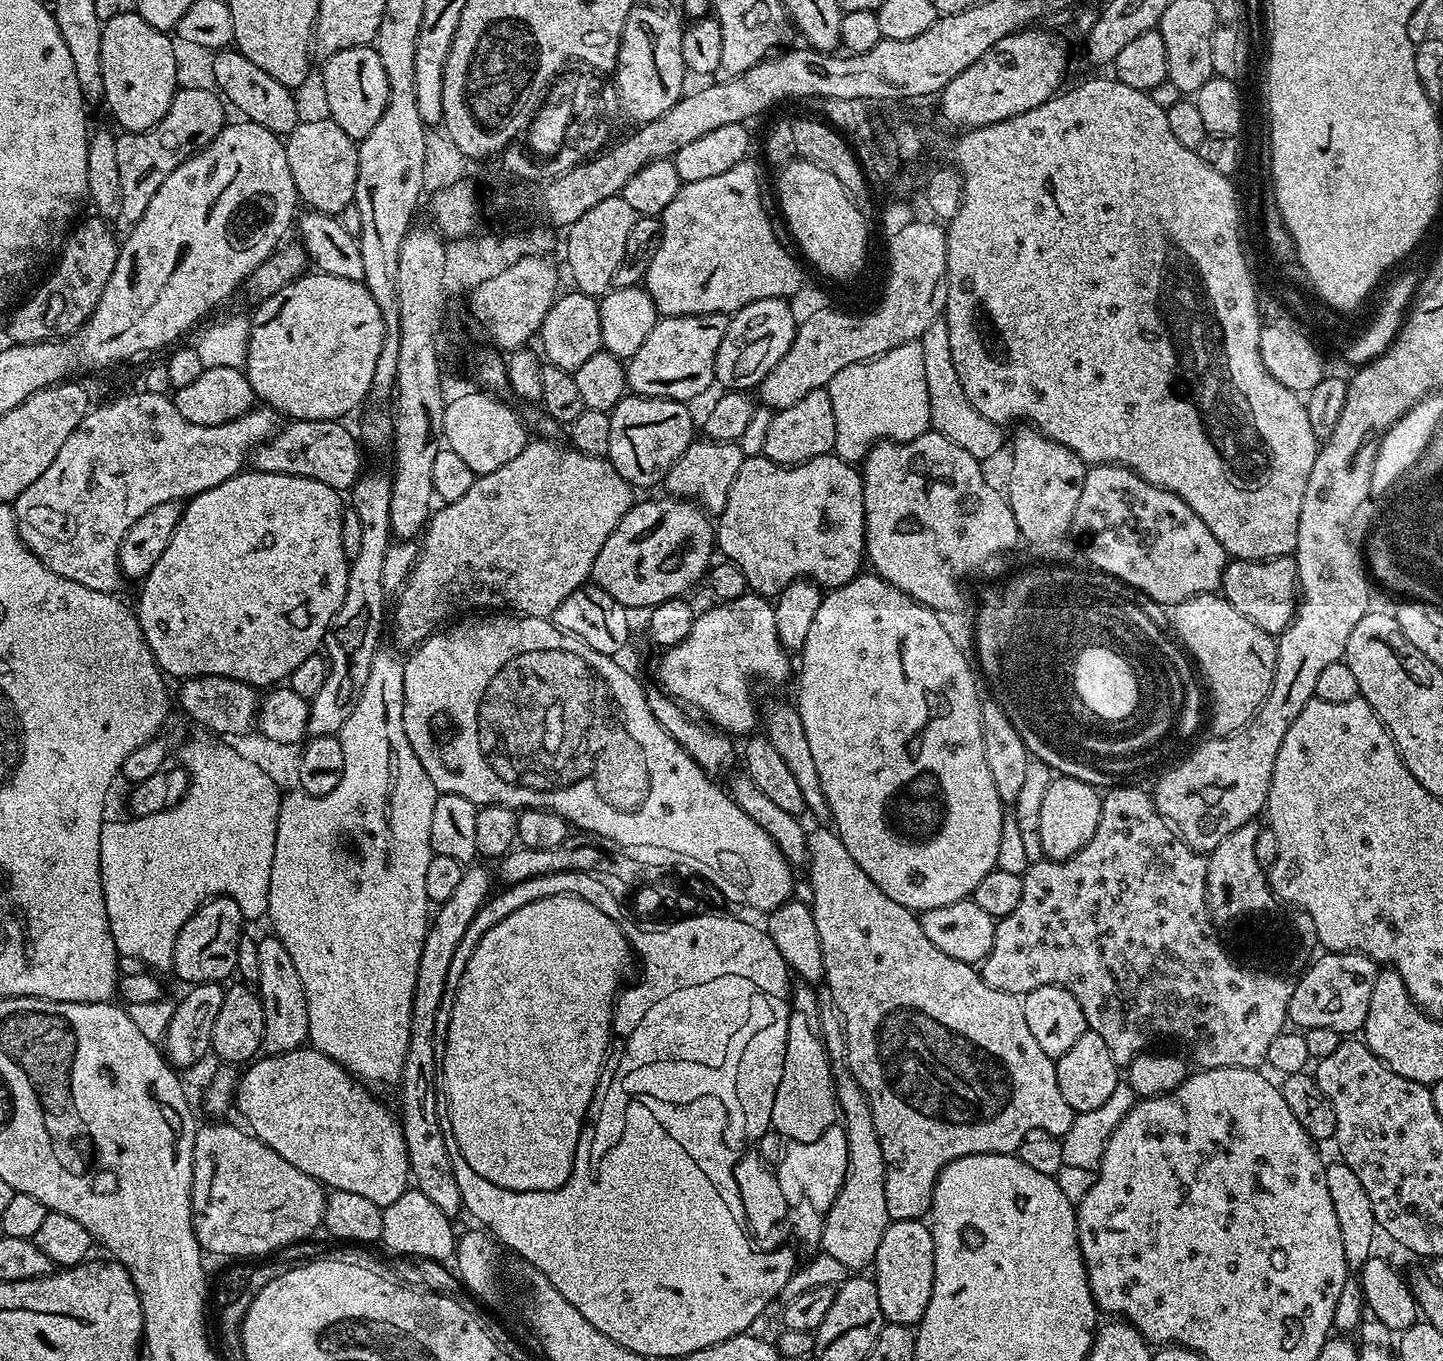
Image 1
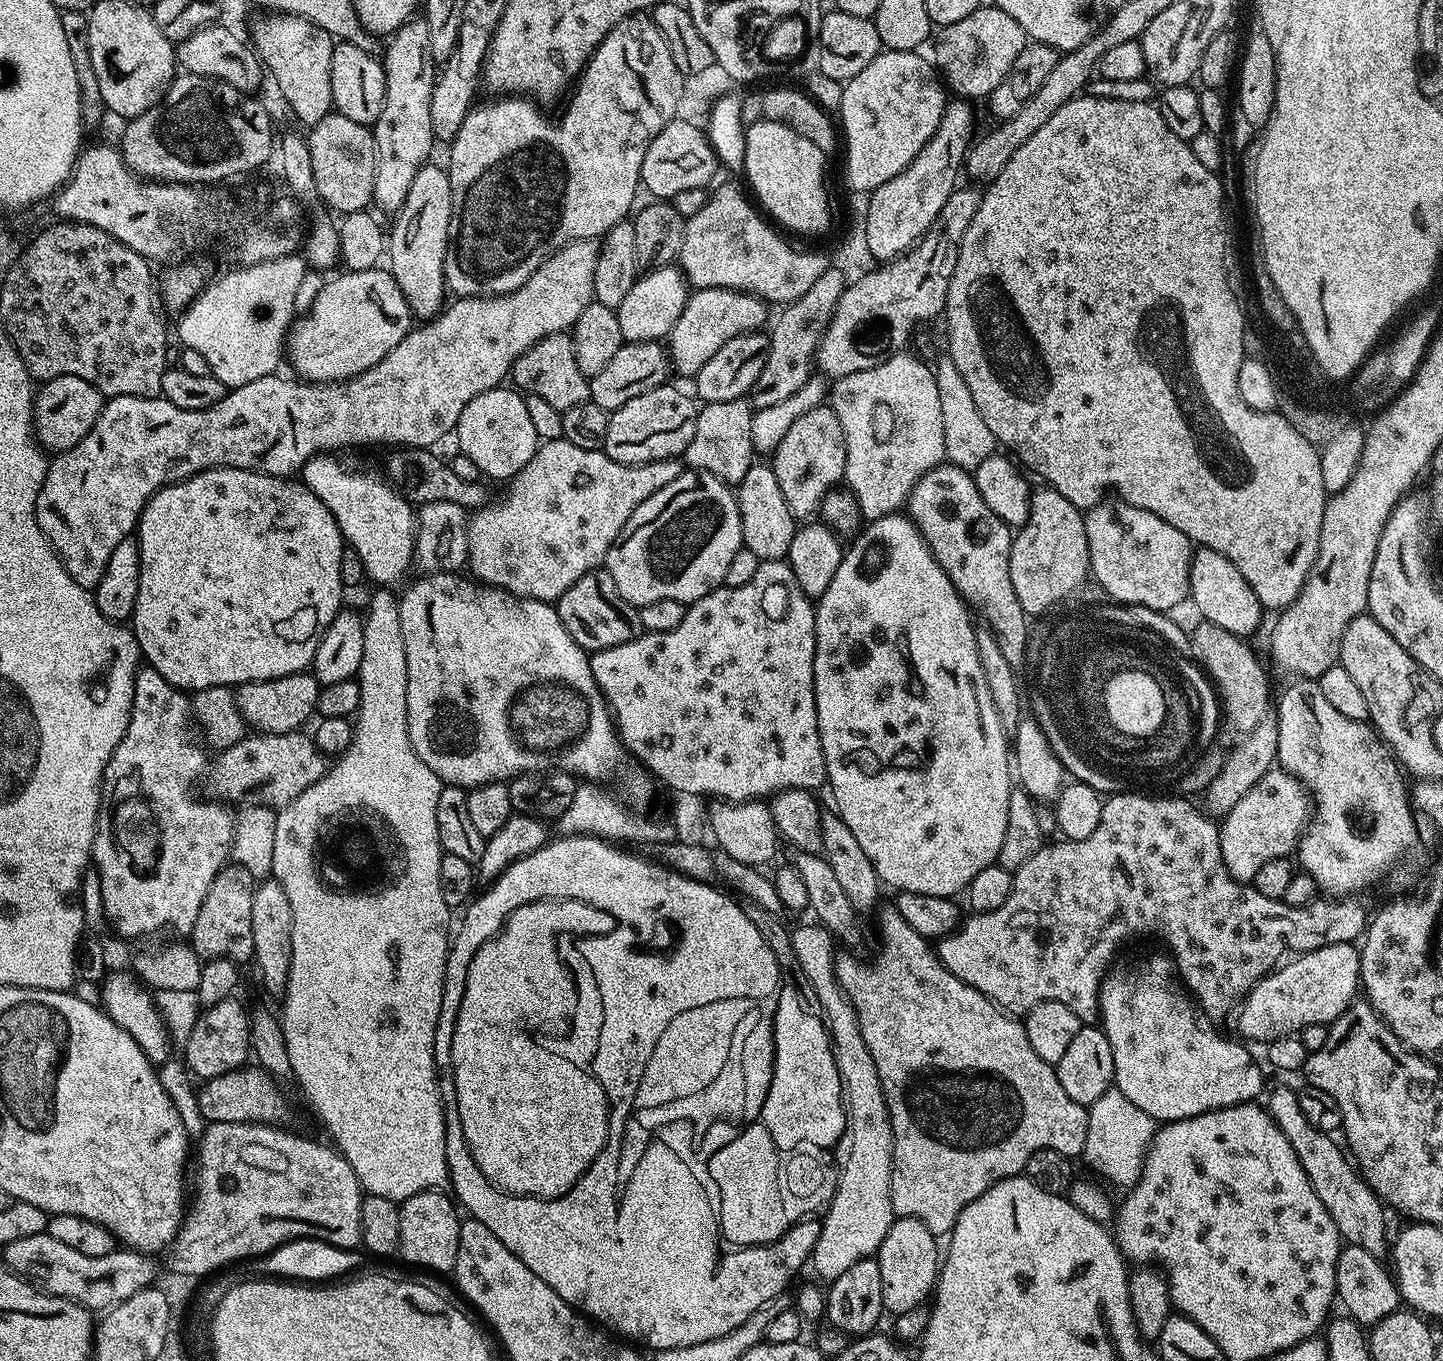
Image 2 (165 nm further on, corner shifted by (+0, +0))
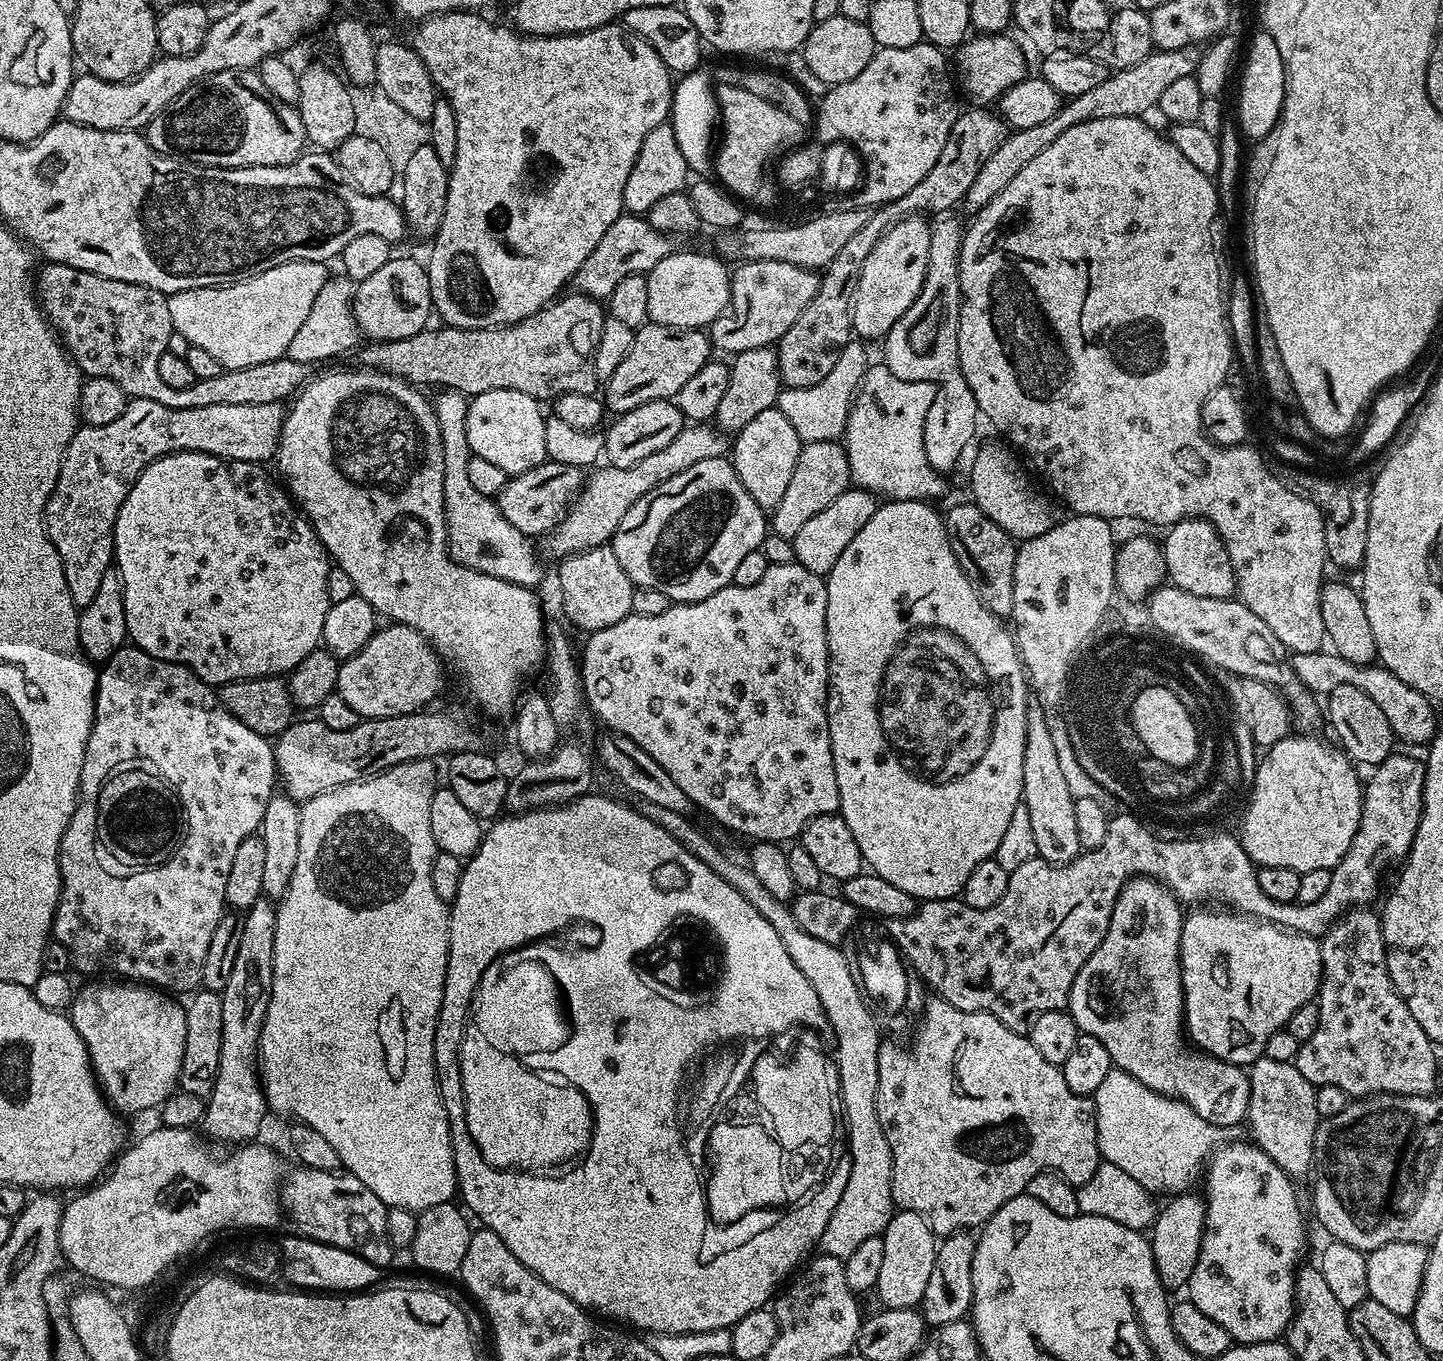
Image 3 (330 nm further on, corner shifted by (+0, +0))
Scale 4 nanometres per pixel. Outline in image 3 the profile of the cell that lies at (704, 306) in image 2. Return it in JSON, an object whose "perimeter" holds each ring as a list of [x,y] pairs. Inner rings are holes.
{"perimeter":[[[745,260],[740,268],[731,273],[732,277],[732,301],[726,306],[726,310],[710,326],[710,339],[713,349],[720,348],[727,354],[745,352],[755,348],[767,348],[775,345],[798,322],[798,314],[810,306],[810,298],[818,294],[820,276],[813,269],[794,266],[790,262],[774,262],[773,260]]]}

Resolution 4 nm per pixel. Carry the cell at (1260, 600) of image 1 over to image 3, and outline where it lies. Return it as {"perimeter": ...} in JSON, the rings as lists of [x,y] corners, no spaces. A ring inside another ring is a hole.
{"perimeter":[[[1180,520],[1171,525],[1162,539],[1164,561],[1168,571],[1167,579],[1171,587],[1181,588],[1190,594],[1198,594],[1198,598],[1222,598],[1227,600],[1237,595],[1236,571],[1232,568],[1230,558],[1226,554],[1226,546],[1222,538],[1214,530],[1214,526],[1208,520]]]}

